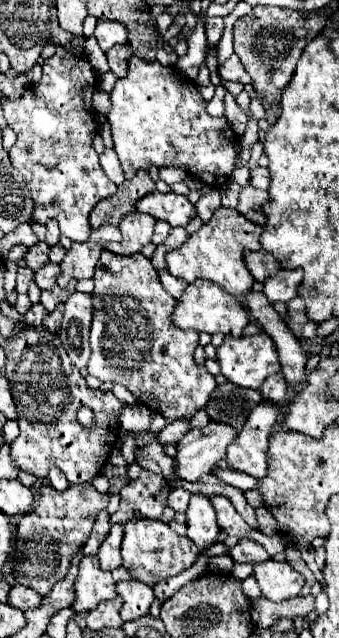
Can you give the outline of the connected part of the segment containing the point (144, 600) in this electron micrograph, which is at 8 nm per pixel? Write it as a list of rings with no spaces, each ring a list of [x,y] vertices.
[[[124,580],[116,584],[118,596],[124,598],[124,606],[120,610],[122,620],[134,620],[146,616],[152,604],[152,586],[142,584],[138,580]]]

